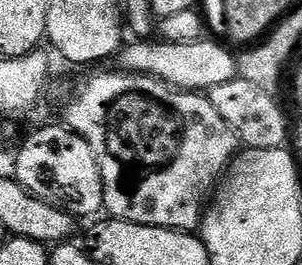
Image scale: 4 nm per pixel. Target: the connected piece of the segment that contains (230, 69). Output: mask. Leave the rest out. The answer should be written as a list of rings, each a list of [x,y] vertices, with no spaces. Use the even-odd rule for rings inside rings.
[[[211,38],[185,44],[169,44],[156,40],[140,40],[137,44],[125,43],[118,56],[119,67],[125,72],[153,76],[182,92],[201,94],[207,93],[208,89],[214,86],[222,86],[237,79],[238,60],[235,55],[232,57],[231,47],[223,48],[222,45],[215,44]]]

